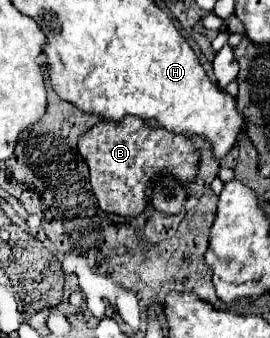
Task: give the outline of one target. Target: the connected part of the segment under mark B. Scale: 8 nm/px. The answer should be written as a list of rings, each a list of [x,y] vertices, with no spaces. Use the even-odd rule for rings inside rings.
[[[125,116],[119,122],[99,120],[79,136],[79,154],[89,166],[91,188],[103,212],[137,216],[145,210],[157,174],[171,174],[179,184],[193,182],[199,172],[201,152],[189,136],[175,136],[165,128],[147,128],[139,116]]]

